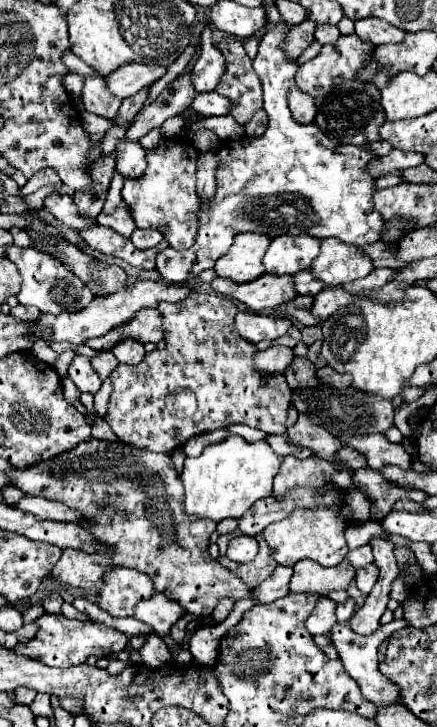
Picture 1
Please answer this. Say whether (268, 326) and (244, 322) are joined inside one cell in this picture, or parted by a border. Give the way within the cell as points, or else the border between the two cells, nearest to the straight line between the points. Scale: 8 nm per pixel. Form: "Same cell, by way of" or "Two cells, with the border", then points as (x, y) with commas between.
Same cell, by way of (256, 320)

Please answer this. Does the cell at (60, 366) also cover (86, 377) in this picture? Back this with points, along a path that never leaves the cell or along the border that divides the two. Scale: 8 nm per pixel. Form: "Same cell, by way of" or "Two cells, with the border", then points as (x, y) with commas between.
Two cells, with the border (69, 377), (69, 365), (71, 365), (73, 359), (77, 355)

